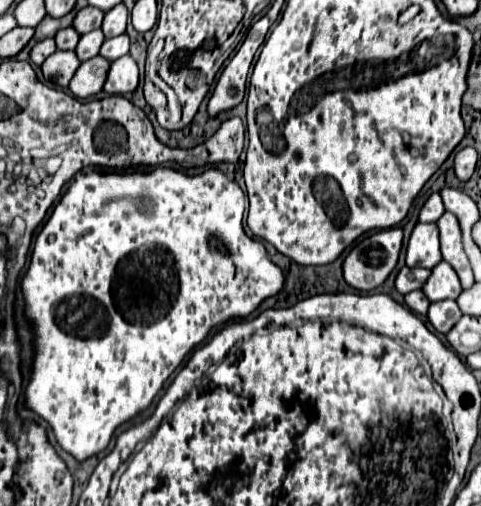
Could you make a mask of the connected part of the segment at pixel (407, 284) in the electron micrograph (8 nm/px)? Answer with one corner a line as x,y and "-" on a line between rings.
402,267
398,277
396,277
396,289
406,295
414,289
422,289
426,279
430,277
430,269
422,269
422,267

